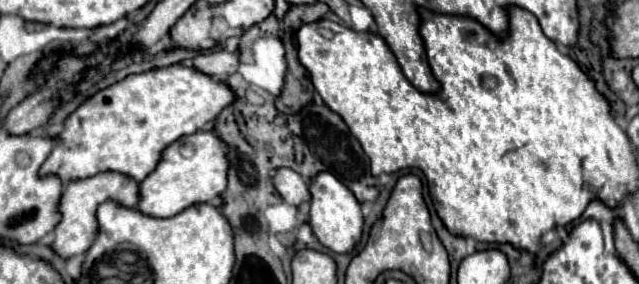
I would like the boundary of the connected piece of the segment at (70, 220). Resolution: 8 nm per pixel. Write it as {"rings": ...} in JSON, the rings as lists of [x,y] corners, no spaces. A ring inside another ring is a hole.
{"rings":[[[99,172],[91,178],[71,180],[65,186],[65,192],[63,192],[63,198],[61,198],[61,204],[59,204],[63,218],[55,228],[55,240],[51,244],[63,258],[73,258],[73,256],[83,254],[91,248],[91,244],[97,238],[97,230],[99,230],[99,226],[97,226],[97,206],[101,202],[109,200],[109,198],[121,202],[121,206],[137,208],[139,198],[141,198],[139,182],[125,176],[125,174],[119,174],[119,172]]]}

